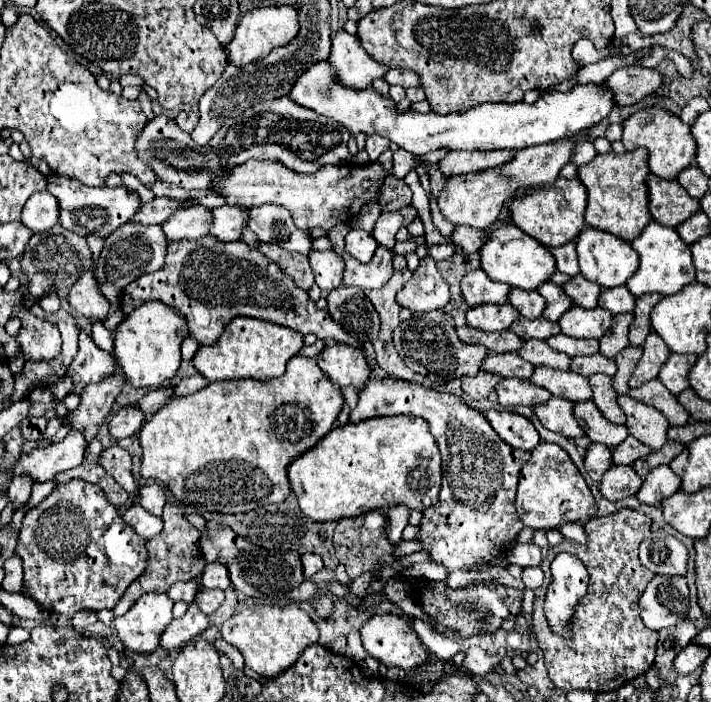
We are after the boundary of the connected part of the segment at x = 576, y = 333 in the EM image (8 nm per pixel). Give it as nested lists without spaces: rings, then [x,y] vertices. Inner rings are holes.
[[[571,307],[561,319],[561,331],[569,337],[591,337],[591,339],[601,339],[603,333],[611,329],[611,319],[613,313],[607,309],[583,309],[583,307]]]

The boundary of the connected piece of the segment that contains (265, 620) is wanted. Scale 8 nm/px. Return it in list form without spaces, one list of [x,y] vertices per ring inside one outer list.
[[[291,603],[285,607],[275,605],[255,605],[247,607],[239,613],[235,613],[231,619],[227,619],[221,627],[221,637],[237,647],[241,655],[245,657],[245,665],[253,669],[259,675],[279,675],[291,665],[295,665],[299,653],[307,647],[319,641],[319,629],[309,617],[307,611],[303,611],[299,605]]]

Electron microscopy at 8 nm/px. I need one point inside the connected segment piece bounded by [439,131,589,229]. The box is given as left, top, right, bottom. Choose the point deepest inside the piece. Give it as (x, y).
(475, 199)

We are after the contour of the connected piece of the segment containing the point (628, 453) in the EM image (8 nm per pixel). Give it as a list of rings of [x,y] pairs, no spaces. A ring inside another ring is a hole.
[[[627,437],[621,445],[617,445],[613,449],[613,463],[615,465],[633,465],[637,459],[647,457],[651,453],[651,447],[643,445],[641,441],[637,441],[635,437]]]

